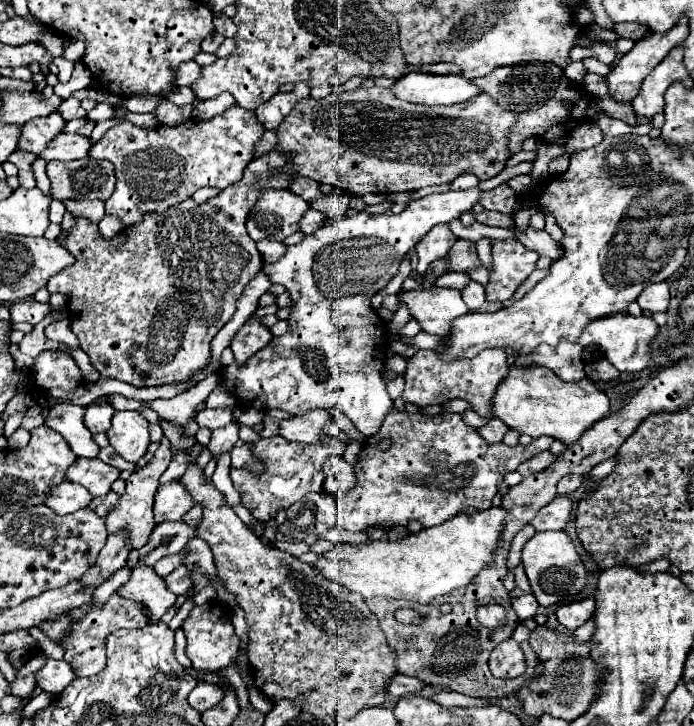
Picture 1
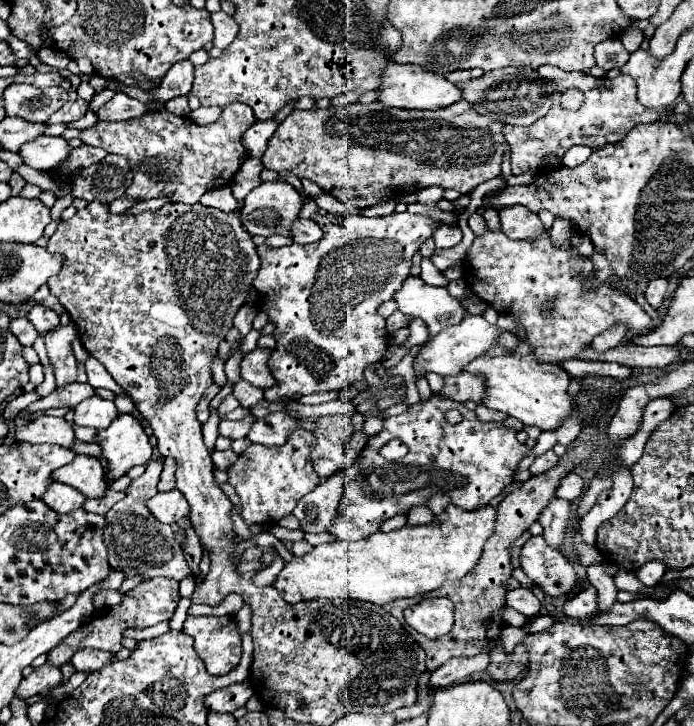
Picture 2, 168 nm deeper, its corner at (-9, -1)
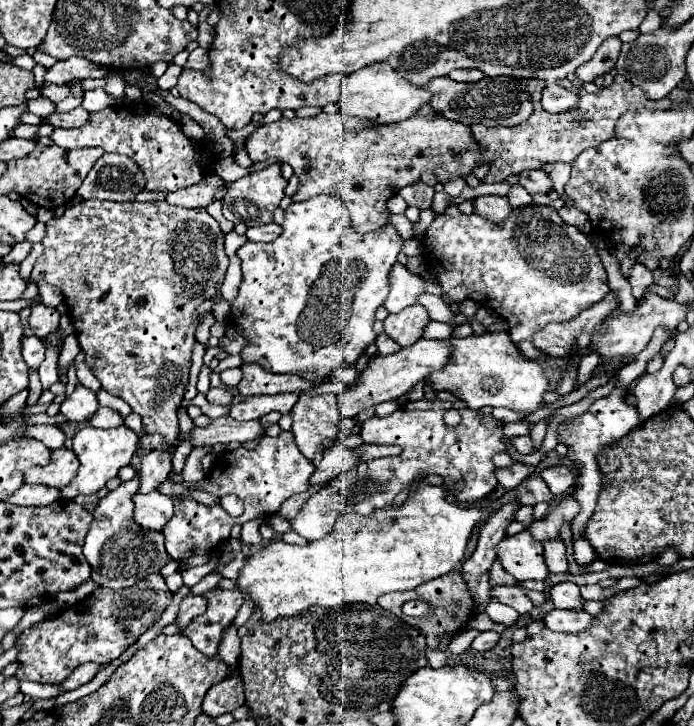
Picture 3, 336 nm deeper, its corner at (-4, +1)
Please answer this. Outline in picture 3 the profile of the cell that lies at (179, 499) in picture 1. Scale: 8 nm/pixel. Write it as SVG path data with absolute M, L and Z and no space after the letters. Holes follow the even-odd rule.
M154 491L148 495L138 493L134 497L134 517L136 523L142 525L144 529L164 529L164 525L170 521L174 515L174 503L170 497Z

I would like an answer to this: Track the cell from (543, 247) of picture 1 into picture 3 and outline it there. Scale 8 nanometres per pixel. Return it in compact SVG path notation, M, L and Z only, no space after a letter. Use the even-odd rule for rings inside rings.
M484 195L484 197L476 197L474 199L474 211L478 215L484 215L488 221L500 225L500 223L504 223L510 217L512 205L508 203L506 197Z

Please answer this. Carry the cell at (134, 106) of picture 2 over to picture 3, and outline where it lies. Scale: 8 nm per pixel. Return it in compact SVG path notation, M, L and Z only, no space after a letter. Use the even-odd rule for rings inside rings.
M76 107L70 113L54 113L52 117L46 119L46 123L54 127L82 127L90 121L90 113L84 107Z

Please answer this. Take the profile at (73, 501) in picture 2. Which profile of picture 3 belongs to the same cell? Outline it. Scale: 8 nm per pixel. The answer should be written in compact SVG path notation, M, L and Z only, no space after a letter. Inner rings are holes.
M22 485L8 501L14 505L26 505L26 507L52 505L60 501L60 489L46 487L46 485Z

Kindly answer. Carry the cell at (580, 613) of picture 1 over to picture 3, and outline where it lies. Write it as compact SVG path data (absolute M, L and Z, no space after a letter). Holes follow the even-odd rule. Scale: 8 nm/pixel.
M564 581L552 587L550 599L556 609L580 609L584 605L584 599L580 595L580 587L572 581Z

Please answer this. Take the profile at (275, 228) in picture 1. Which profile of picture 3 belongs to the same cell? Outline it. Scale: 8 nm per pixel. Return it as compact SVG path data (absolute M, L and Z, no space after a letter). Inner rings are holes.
M272 163L262 171L256 171L252 175L246 175L234 183L228 185L226 189L226 197L224 197L224 217L228 221L232 221L234 225L244 223L246 227L258 227L258 225L268 225L272 223L272 215L278 209L280 201L284 199L284 187L286 187L286 179L280 173L280 165Z

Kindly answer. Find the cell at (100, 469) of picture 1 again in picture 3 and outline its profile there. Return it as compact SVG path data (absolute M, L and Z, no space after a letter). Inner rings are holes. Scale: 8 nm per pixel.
M62 447L52 451L52 463L48 463L46 467L28 469L28 473L24 475L26 477L24 483L40 483L40 485L62 489L68 485L68 481L76 477L78 467L80 467L80 461L76 453Z

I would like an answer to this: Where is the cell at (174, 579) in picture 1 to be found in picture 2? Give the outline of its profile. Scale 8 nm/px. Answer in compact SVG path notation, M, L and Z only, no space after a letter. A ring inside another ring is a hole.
M167 577L147 579L147 581L139 583L137 587L133 587L131 591L127 591L123 595L123 601L119 605L107 609L103 613L103 617L99 613L95 613L81 627L77 627L77 631L67 635L55 649L51 649L47 653L47 663L53 663L53 667L63 667L63 665L71 663L77 649L85 649L85 647L107 651L107 653L117 653L121 649L121 637L123 637L125 629L145 629L155 623L169 621L177 609L179 599L181 599L179 581L173 581Z

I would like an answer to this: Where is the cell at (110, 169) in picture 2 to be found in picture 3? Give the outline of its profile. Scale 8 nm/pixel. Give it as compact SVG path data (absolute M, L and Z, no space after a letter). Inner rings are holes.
M104 153L94 163L76 195L82 199L134 201L134 195L142 189L144 175L132 159L118 153Z

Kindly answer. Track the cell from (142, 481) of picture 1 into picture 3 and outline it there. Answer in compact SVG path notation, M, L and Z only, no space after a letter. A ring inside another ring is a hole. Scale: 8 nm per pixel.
M140 475L130 481L120 483L118 489L110 491L92 513L94 521L90 523L90 531L84 543L84 555L92 565L92 581L100 587L132 587L140 579L160 573L160 569L170 561L170 555L164 547L164 535L160 531L142 529L134 521L134 501L132 497L140 489Z

